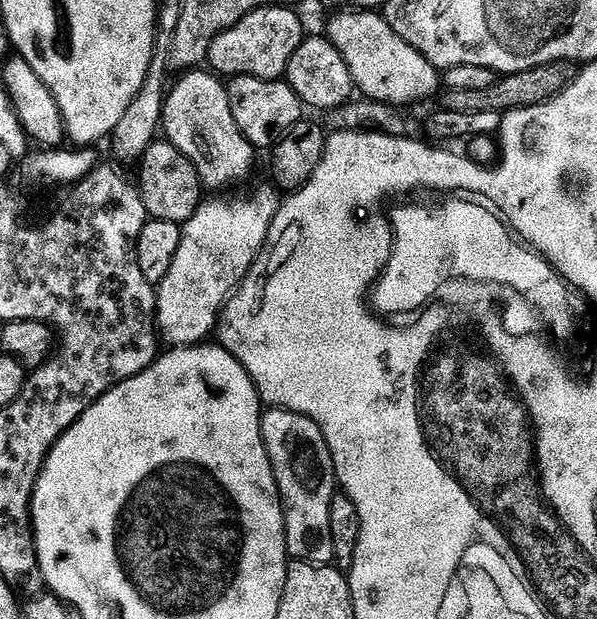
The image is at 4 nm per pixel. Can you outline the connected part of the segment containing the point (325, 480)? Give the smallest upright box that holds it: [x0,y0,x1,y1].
[260,409,338,564]

